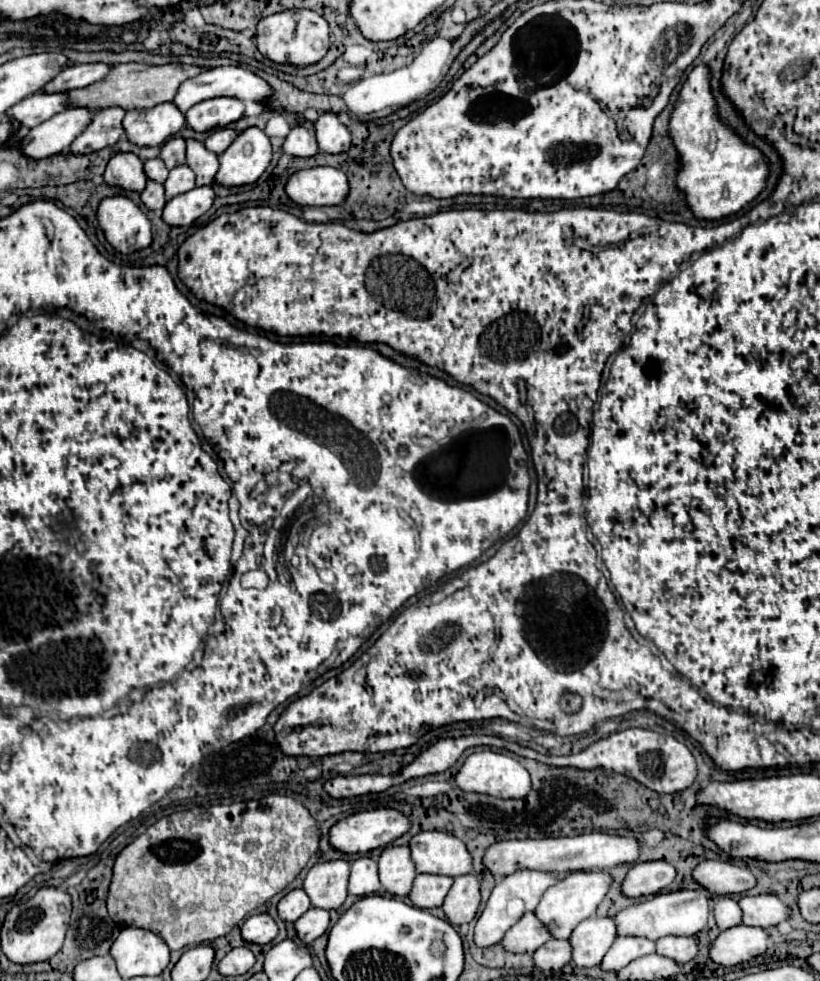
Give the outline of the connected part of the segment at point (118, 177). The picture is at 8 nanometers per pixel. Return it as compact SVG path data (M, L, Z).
M115 153L115 157L111 157L111 161L107 163L103 181L111 187L121 187L125 191L141 193L147 183L143 161L133 153Z

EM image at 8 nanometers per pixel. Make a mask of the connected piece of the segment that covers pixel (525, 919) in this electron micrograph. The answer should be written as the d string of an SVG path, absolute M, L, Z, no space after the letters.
M525 913L501 939L501 945L511 953L533 953L539 945L547 943L551 935L547 927L535 917L535 913Z

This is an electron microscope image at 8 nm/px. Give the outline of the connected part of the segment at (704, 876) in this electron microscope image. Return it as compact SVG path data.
M713 859L701 861L693 869L691 877L713 895L745 893L755 887L755 877L747 867L737 867L733 863Z

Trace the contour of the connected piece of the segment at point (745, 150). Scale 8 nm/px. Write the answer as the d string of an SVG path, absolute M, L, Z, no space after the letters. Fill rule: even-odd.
M697 65L687 81L681 87L679 101L669 117L669 137L679 153L679 171L675 185L685 193L685 201L697 219L717 221L741 211L747 203L751 203L765 187L767 181L767 161L763 153L751 145L745 145L725 123L715 117L715 99L709 91L709 67Z

